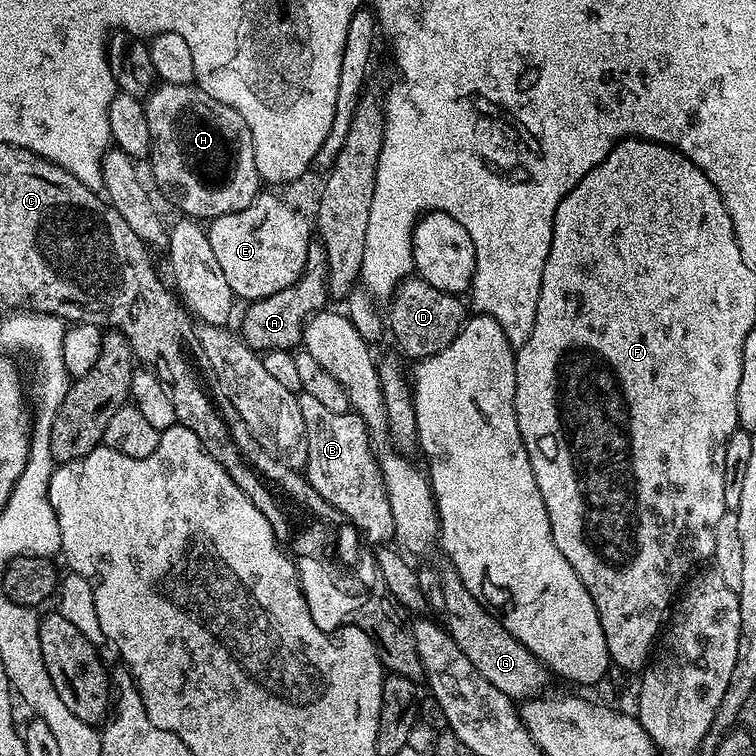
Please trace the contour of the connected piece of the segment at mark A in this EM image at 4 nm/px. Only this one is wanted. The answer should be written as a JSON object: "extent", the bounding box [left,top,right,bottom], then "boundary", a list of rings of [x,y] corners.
{"extent":[239,242,329,354],"boundary":[[[312,242],[306,250],[304,272],[294,283],[286,286],[286,290],[278,290],[278,294],[270,294],[261,300],[253,300],[245,307],[248,309],[240,320],[239,335],[254,352],[259,354],[274,350],[295,349],[301,343],[304,323],[316,313],[325,311],[327,304],[324,303],[329,303],[329,300],[326,250],[323,244]]]}

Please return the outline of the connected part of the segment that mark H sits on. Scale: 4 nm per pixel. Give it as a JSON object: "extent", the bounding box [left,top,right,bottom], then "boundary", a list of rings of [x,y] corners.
{"extent":[143,83,262,222],"boundary":[[[157,83],[143,101],[146,126],[150,130],[150,161],[152,180],[181,208],[185,217],[201,222],[210,222],[222,214],[234,214],[246,210],[262,191],[258,166],[254,166],[254,142],[246,118],[238,114],[226,102],[210,98],[195,83]]]}

